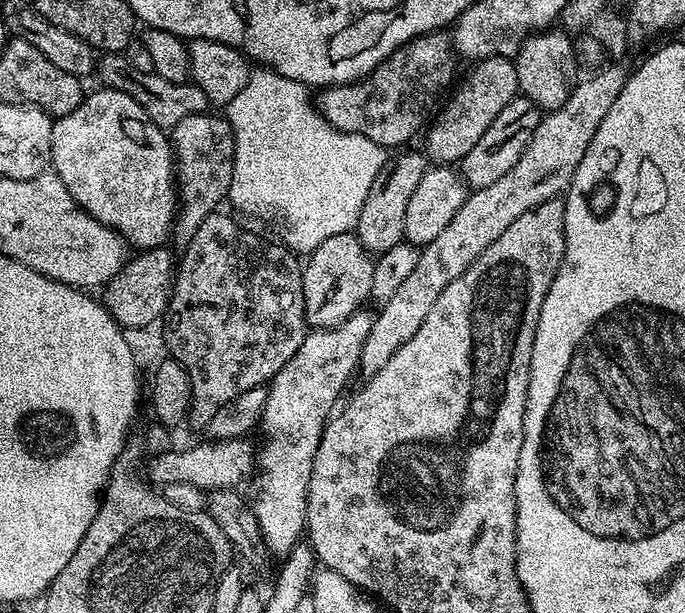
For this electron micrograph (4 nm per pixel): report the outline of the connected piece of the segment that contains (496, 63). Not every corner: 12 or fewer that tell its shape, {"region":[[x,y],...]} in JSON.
{"region":[[507,56],[477,61],[427,129],[425,155],[459,163],[516,98]]}

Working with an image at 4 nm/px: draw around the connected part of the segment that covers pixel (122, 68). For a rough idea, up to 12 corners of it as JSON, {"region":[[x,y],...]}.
{"region":[[101,55],[103,87],[130,94],[165,130],[210,108],[197,84],[166,82]]}

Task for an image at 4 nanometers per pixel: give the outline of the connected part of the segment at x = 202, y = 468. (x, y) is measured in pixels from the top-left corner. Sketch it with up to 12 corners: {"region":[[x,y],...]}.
{"region":[[244,438],[157,452],[160,486],[235,489],[254,472]]}

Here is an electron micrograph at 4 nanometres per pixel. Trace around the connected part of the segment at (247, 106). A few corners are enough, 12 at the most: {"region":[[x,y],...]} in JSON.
{"region":[[256,66],[226,105],[237,213],[297,254],[353,231],[390,156]]}

